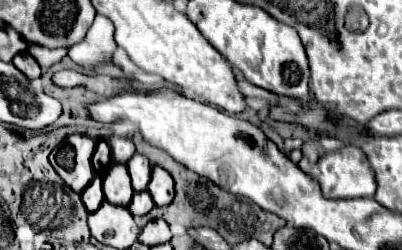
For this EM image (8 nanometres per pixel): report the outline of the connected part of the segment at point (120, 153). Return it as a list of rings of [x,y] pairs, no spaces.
[[[110,137],[108,145],[112,149],[112,159],[116,163],[122,163],[122,165],[136,153],[134,143],[130,139],[126,139],[126,137]]]

